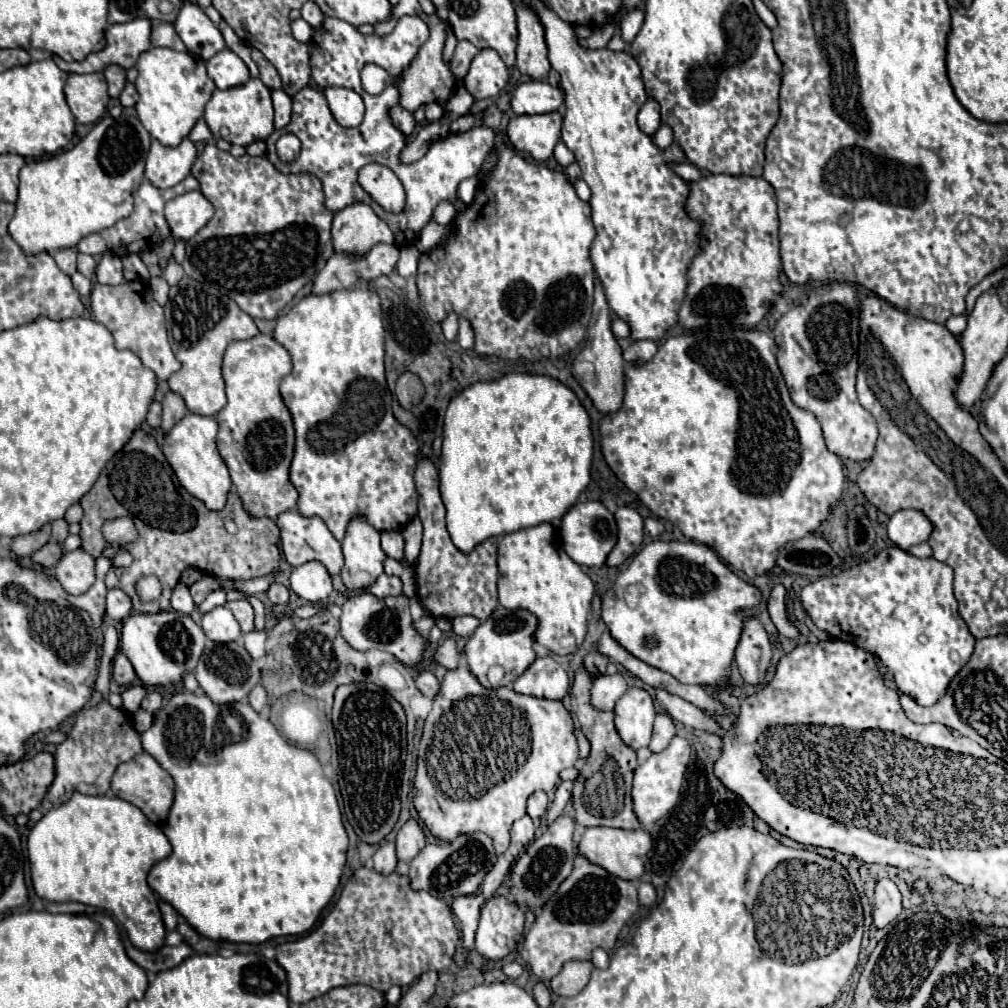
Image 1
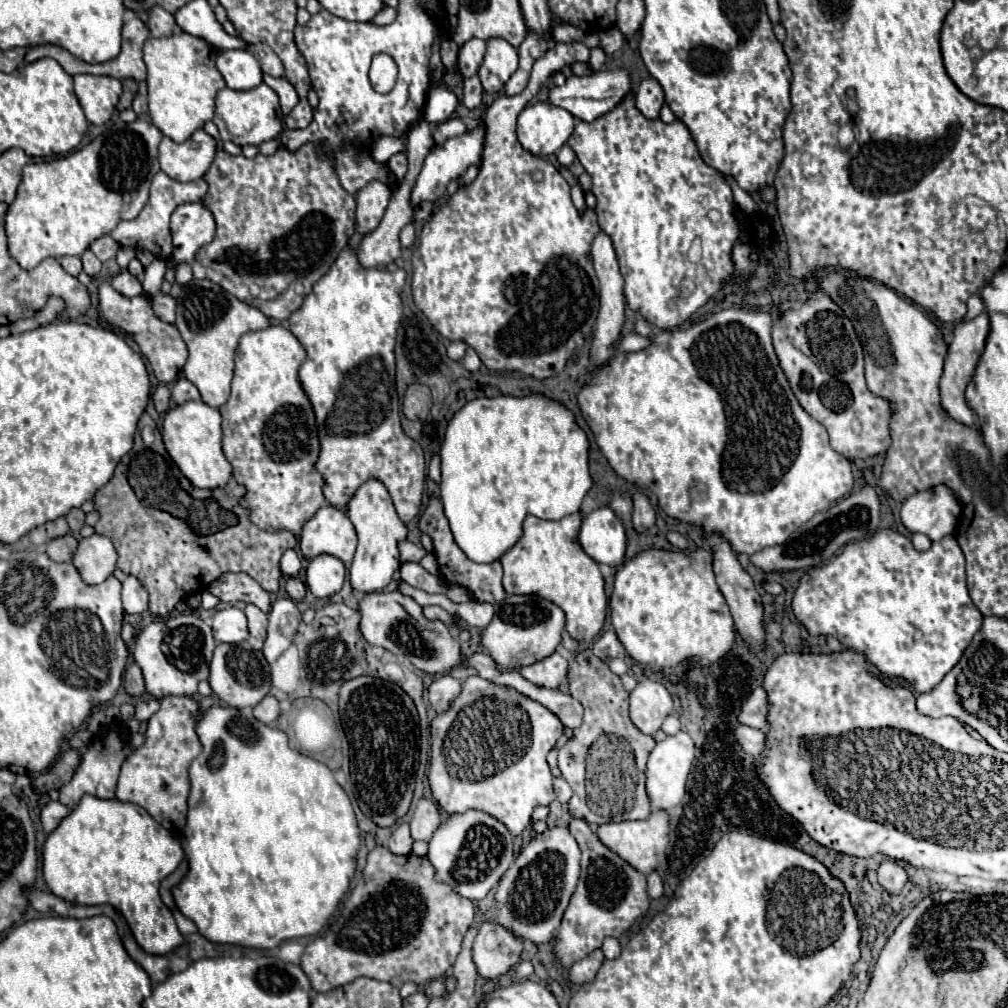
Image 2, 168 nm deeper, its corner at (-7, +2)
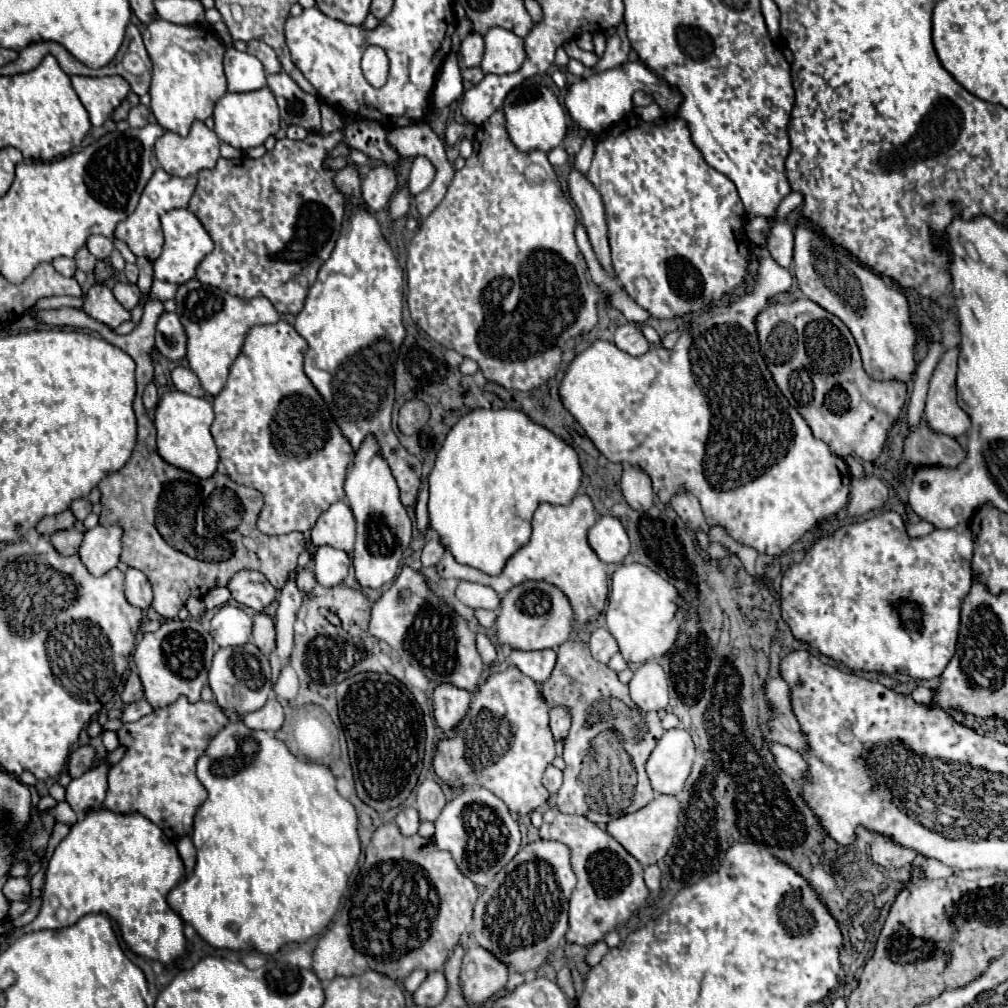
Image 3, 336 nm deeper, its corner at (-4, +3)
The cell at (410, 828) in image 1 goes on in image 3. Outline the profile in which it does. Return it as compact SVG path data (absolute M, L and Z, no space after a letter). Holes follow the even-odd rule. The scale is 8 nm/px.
M425 780L417 788L417 812L419 812L419 818L427 820L427 822L435 822L437 816L441 814L443 806L445 806L445 796L443 796L443 790L441 790L439 782Z

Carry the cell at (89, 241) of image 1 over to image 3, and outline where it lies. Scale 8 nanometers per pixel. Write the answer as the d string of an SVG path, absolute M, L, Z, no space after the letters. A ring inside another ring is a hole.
M91 236L91 238L87 240L87 248L89 248L91 254L93 254L95 258L99 258L99 260L109 258L111 252L115 250L113 240L107 238L107 236Z

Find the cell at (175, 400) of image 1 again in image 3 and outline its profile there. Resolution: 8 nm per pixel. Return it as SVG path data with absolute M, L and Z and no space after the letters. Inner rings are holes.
M177 366L171 372L171 380L173 380L173 384L179 392L185 392L185 394L191 394L191 396L205 396L205 392L199 384L199 378L195 378L195 374L185 366Z

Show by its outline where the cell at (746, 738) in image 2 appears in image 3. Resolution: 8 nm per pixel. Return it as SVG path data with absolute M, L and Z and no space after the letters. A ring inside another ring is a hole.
M765 742L765 746L767 746L767 750L773 754L775 764L777 764L785 774L789 774L791 778L795 778L797 782L803 780L803 774L805 774L805 770L807 770L807 764L803 762L803 758L801 758L799 752L791 750L789 746L779 744L779 742Z

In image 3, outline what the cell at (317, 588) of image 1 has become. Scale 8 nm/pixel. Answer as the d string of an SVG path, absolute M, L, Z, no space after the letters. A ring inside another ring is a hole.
M319 546L313 556L313 572L317 584L325 588L333 588L341 584L349 570L349 556L343 550L335 550L331 546Z

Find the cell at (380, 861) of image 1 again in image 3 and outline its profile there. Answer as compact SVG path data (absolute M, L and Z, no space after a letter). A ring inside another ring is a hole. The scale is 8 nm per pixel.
M403 808L397 818L395 818L395 824L399 828L399 832L403 836L413 836L417 834L417 828L419 828L419 816L417 816L417 810L415 808Z

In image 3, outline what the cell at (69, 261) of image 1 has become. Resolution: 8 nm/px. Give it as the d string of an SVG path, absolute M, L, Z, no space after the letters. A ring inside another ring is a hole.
M55 258L53 260L53 268L63 274L63 276L73 276L77 266L75 266L75 260L73 258Z

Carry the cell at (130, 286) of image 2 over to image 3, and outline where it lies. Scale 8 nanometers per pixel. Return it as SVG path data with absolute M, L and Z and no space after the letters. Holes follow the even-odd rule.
M115 282L113 294L115 294L115 298L117 298L127 310L131 310L131 308L139 302L139 298L141 298L141 292L139 292L137 284L129 284L129 282L127 282L127 284Z

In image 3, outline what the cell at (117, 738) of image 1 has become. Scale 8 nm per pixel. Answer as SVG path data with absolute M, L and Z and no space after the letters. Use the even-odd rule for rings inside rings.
M101 760L91 770L87 770L83 776L69 782L65 788L65 802L75 810L75 814L81 818L91 808L101 808L105 794L107 794L107 774L109 774L109 762Z

